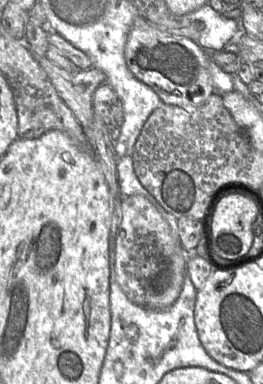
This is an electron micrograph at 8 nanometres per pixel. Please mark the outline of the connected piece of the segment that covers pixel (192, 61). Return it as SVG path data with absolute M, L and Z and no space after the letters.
M141 16L134 21L124 53L131 73L153 89L165 104L196 109L215 92L209 71L209 54L195 41L164 32Z

